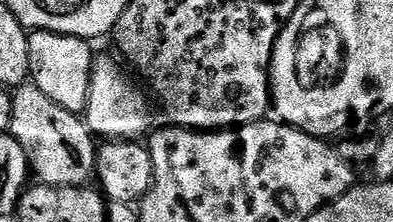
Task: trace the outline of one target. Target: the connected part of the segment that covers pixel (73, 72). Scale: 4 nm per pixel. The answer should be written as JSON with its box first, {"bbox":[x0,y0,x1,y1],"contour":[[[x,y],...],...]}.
{"bbox":[28,29,94,115],"contour":[[[38,29],[28,33],[28,71],[31,84],[43,91],[58,107],[80,115],[87,110],[94,52],[83,37],[71,37]]]}

